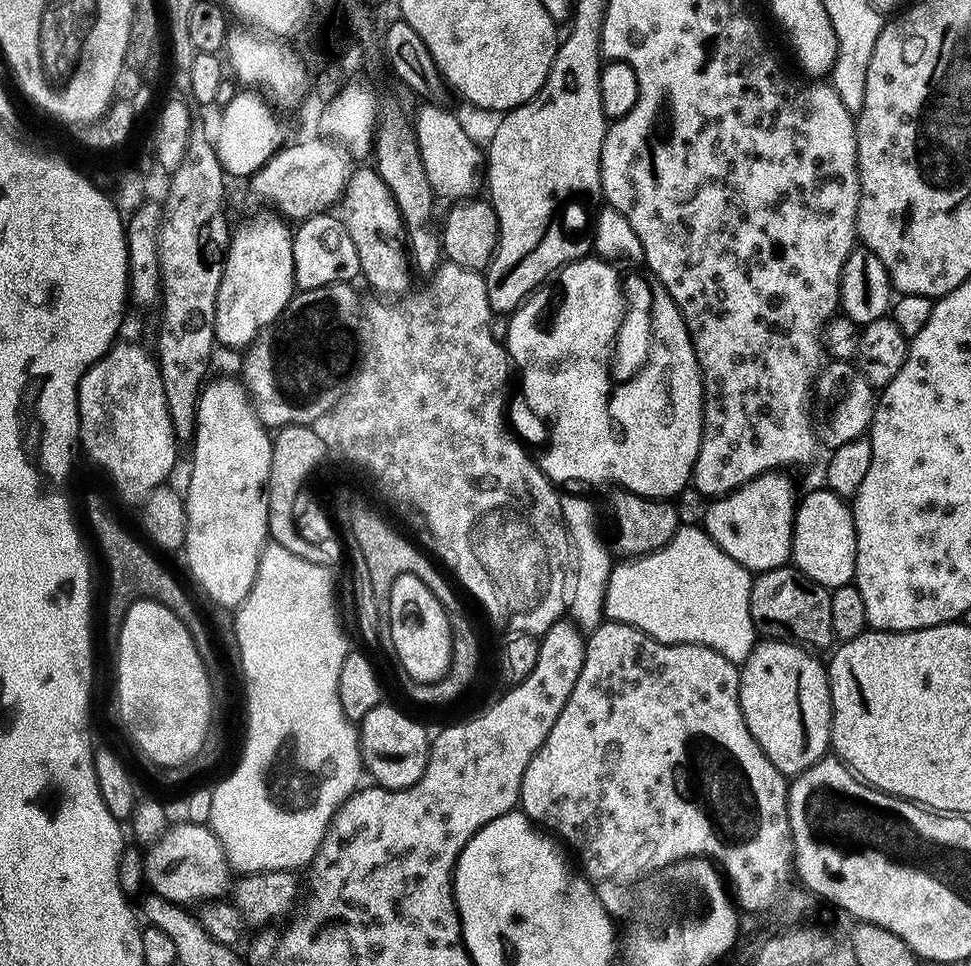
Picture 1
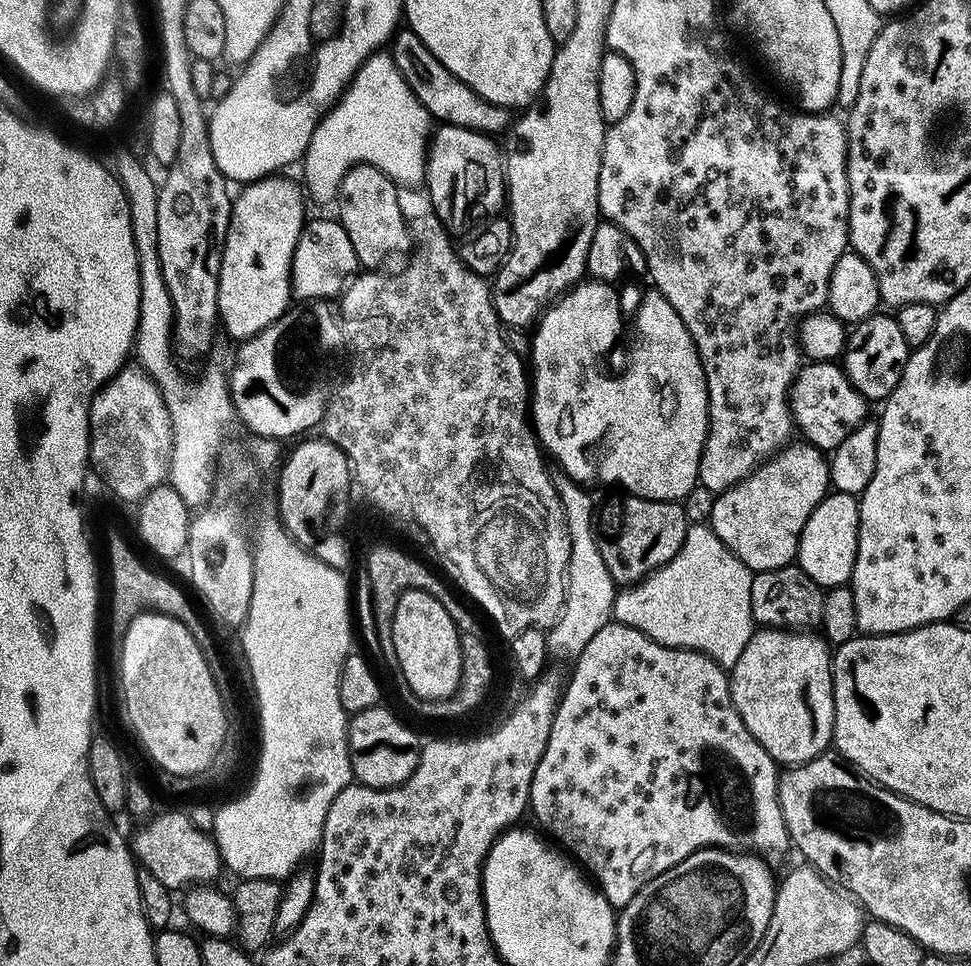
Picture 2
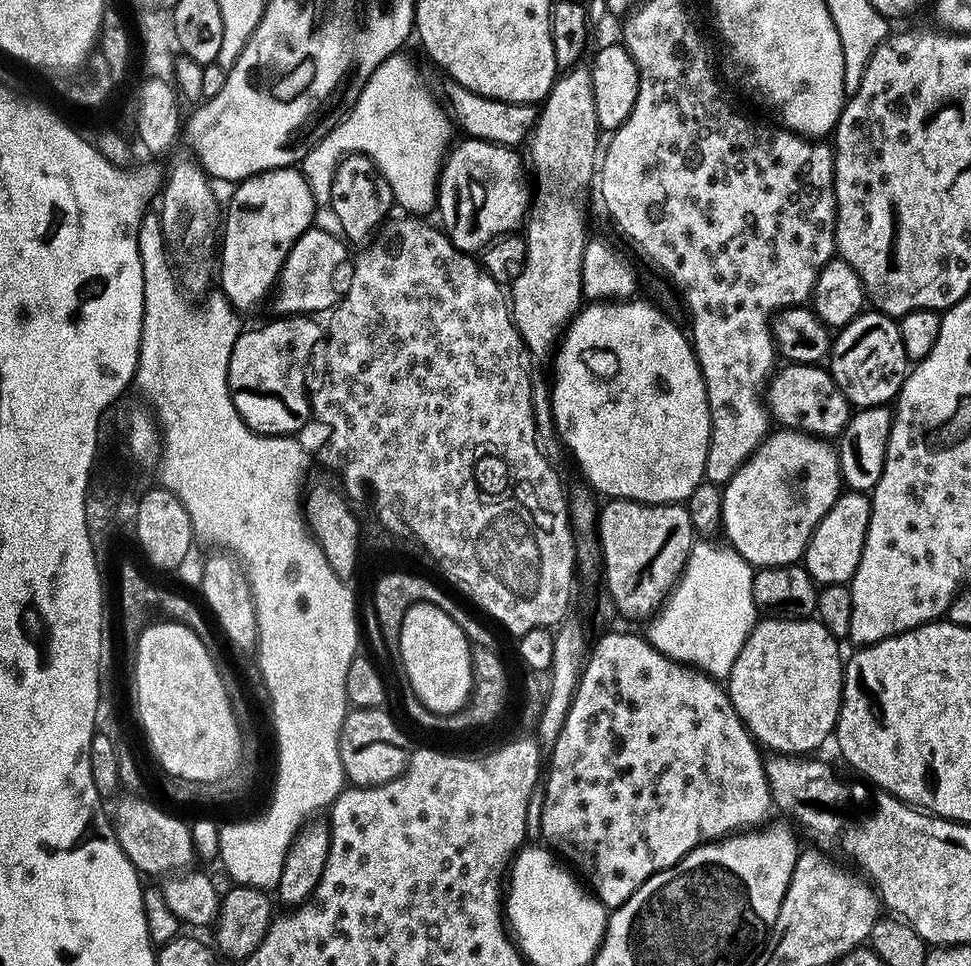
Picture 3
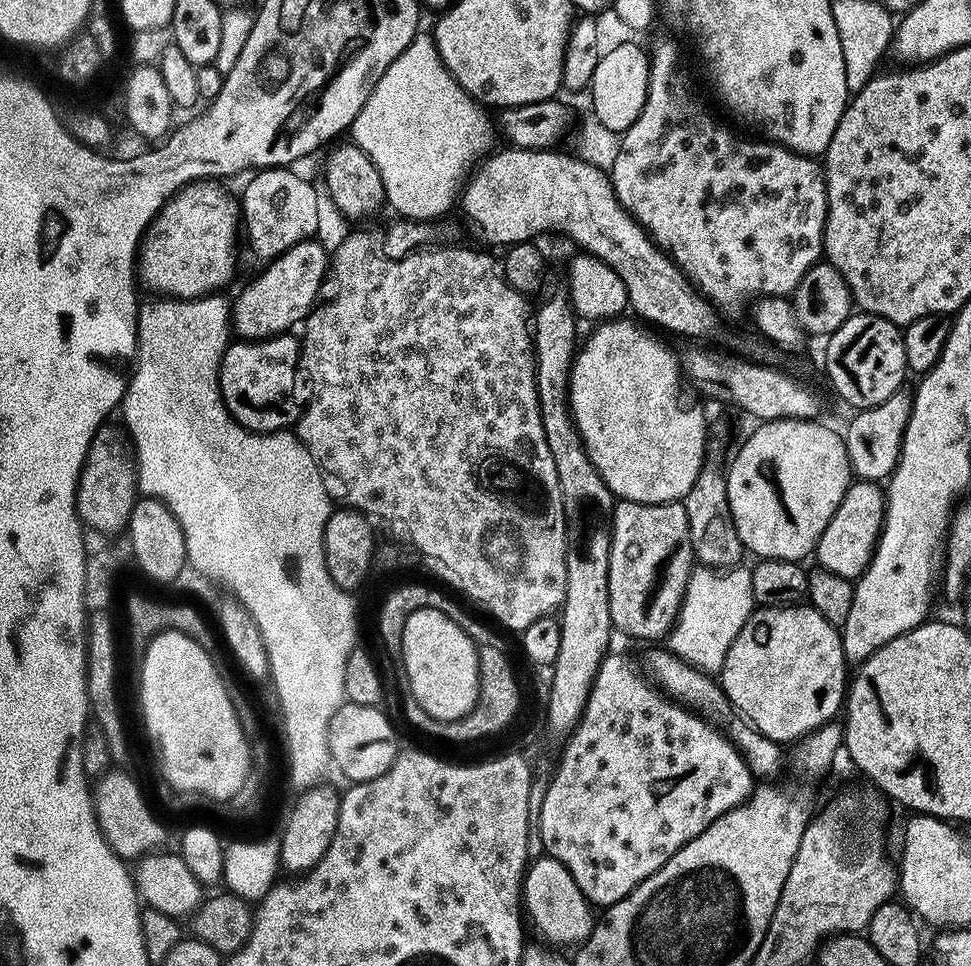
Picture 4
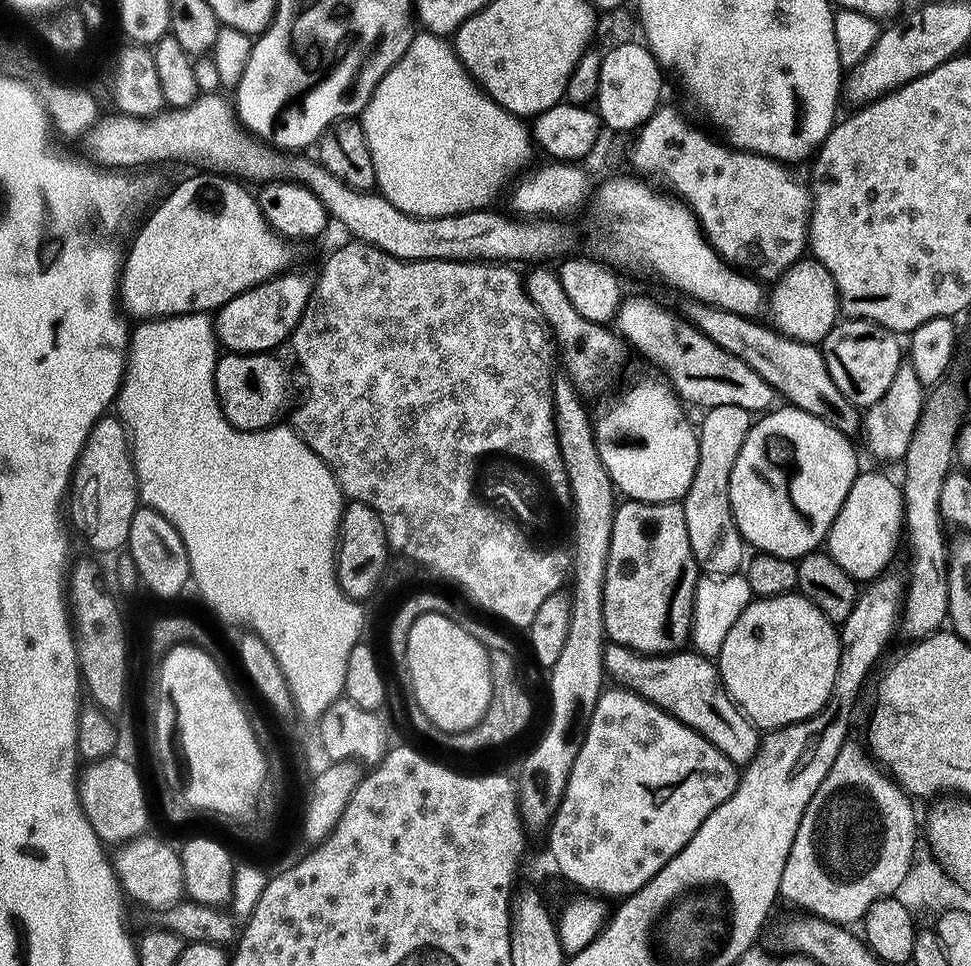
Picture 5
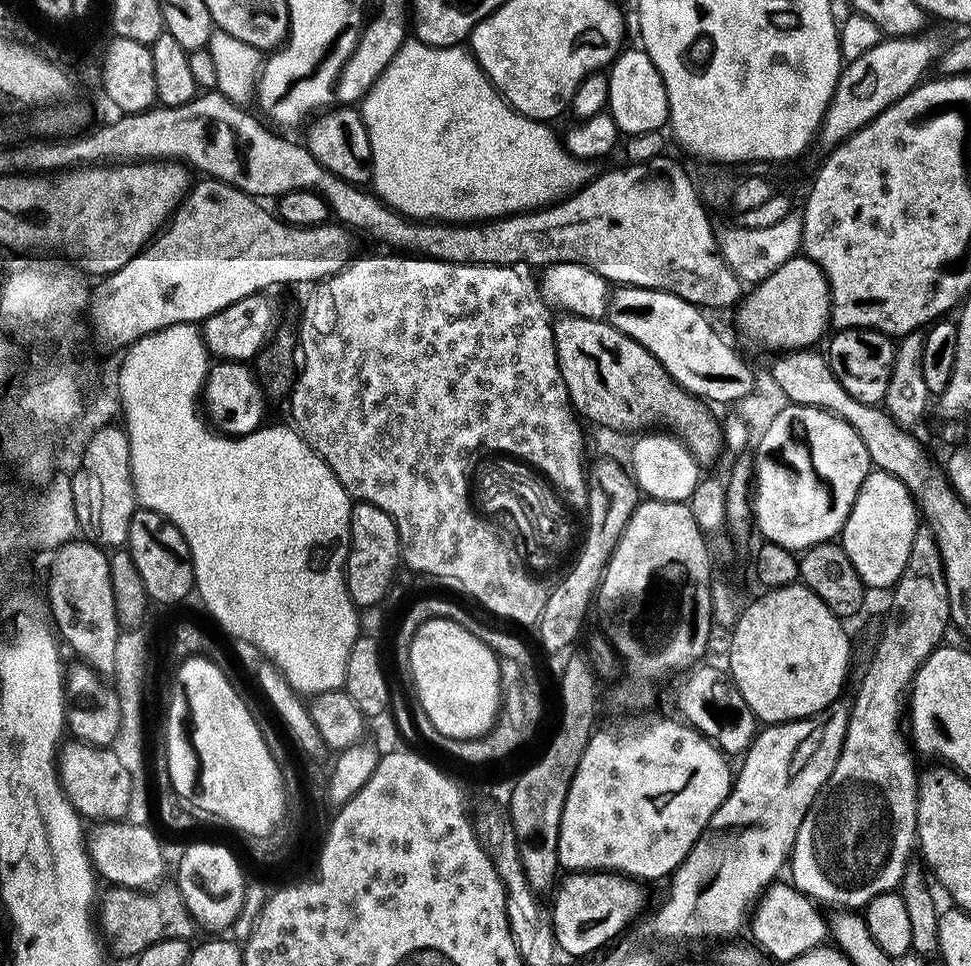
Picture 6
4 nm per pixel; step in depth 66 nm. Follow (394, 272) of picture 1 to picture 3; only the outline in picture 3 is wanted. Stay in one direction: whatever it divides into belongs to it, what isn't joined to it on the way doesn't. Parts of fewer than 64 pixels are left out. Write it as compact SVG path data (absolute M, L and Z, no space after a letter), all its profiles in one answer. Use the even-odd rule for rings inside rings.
M363 154L346 156L334 174L327 207L332 208L333 214L336 215L341 228L339 231L345 241L353 245L354 243L360 244L359 246L367 245L371 241L368 239L375 234L376 227L387 218L388 211L394 208L390 182L386 182L386 178L376 169L369 156Z

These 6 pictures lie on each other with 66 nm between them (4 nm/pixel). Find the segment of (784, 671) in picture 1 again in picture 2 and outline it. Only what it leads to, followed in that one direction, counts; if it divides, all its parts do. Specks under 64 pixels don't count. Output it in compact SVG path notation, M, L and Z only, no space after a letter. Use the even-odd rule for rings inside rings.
M761 627L753 632L737 664L730 669L732 704L738 710L746 730L750 730L752 737L772 755L777 765L805 764L829 751L834 726L832 658L830 645L823 635L808 630Z

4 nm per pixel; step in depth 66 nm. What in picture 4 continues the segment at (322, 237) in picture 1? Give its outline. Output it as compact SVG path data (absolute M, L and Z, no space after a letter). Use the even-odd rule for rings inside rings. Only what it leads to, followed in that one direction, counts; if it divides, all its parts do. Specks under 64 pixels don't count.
M316 238L299 241L280 256L273 259L256 278L240 292L237 300L231 301L231 331L242 340L269 340L272 336L285 335L292 327L299 325L321 299L320 287L324 284L324 275L330 272L330 252L319 244Z

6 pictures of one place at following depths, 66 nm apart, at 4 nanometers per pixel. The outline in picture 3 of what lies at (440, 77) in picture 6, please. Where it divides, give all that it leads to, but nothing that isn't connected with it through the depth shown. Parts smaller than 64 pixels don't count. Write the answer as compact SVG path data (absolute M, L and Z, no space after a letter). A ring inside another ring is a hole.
M404 54L387 56L382 66L370 74L343 119L333 124L304 155L302 173L314 204L327 205L334 174L344 157L363 154L371 158L386 182L390 182L393 201L399 207L401 204L405 213L431 213L436 206L440 169L454 140L453 121L445 105L437 100Z

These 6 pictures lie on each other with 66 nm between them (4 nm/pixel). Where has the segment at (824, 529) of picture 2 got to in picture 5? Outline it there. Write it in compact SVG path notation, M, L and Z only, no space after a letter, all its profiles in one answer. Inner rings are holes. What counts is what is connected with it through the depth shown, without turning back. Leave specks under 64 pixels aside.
M861 471L856 481L850 486L850 494L846 494L846 502L838 510L834 522L826 537L826 551L846 574L850 574L857 582L871 582L885 571L888 559L896 552L896 543L901 543L904 523L904 494L899 483L896 484L888 476L880 472Z

